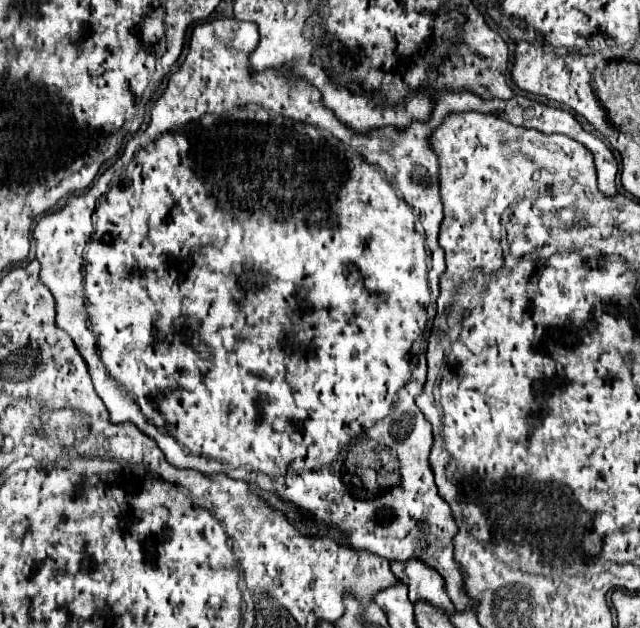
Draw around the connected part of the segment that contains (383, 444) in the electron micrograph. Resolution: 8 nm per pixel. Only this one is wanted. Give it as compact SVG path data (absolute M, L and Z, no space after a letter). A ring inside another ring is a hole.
M217 18L211 22L197 24L193 28L193 34L189 40L187 58L181 64L181 68L177 72L173 72L167 90L155 102L147 130L139 132L137 136L133 136L127 142L123 154L117 158L113 168L107 168L101 174L101 178L93 184L91 190L87 190L79 196L71 196L59 212L47 214L37 222L37 226L33 230L35 232L33 238L35 238L35 246L37 246L37 260L41 264L39 278L51 290L51 294L55 298L55 310L57 310L55 322L63 332L67 332L73 338L77 352L87 362L95 392L103 400L111 422L113 424L119 424L121 420L133 422L143 434L147 434L147 436L151 434L157 440L159 448L165 452L165 458L173 466L193 468L195 456L201 456L201 458L209 458L209 460L227 464L229 468L251 468L253 472L243 472L241 478L259 484L261 490L275 492L283 502L291 502L299 510L299 514L311 518L311 522L307 526L305 524L297 526L299 532L315 534L325 528L337 528L343 532L349 546L353 546L353 548L369 548L377 556L395 560L395 562L407 562L407 560L417 558L417 560L425 562L427 566L435 568L443 576L445 590L459 612L463 612L467 608L475 610L477 600L467 594L465 574L453 556L453 536L457 534L457 524L453 520L449 504L437 494L433 470L429 464L431 432L429 430L413 432L415 434L413 438L417 438L417 440L421 438L423 442L409 444L409 446L415 446L415 450L401 450L399 430L393 428L391 420L383 412L383 402L395 402L397 392L405 386L405 382L409 382L411 372L417 366L417 354L413 352L413 344L417 340L421 340L427 330L425 328L427 326L427 310L429 310L431 299L435 302L439 298L439 278L445 272L443 250L437 244L439 224L443 220L443 206L439 200L439 182L437 182L437 158L435 158L433 150L429 150L427 136L433 132L433 126L437 126L437 122L441 122L441 118L449 110L477 110L477 112L485 112L485 114L497 114L497 116L503 116L503 120L517 124L517 126L535 128L545 134L565 134L565 136L581 142L595 156L597 182L599 182L599 190L605 196L617 194L617 188L615 188L617 160L611 154L611 150L599 138L585 132L581 128L581 124L567 110L551 108L547 104L541 104L541 102L525 98L525 96L513 96L509 100L499 100L499 98L485 100L469 90L441 90L441 92L431 94L431 100L435 106L433 106L429 120L425 120L425 122L411 120L411 124L403 130L397 130L395 126L385 126L387 134L395 142L395 152L393 154L377 152L375 158L367 158L367 156L371 156L367 150L379 150L379 130L383 130L383 128L375 128L365 134L353 132L329 108L325 108L321 104L321 92L317 92L315 86L311 86L301 76L291 80L289 66L267 68L261 74L251 70L249 54L257 48L257 44L259 44L259 30L257 30L255 22L241 22L235 18ZM333 130L337 134L343 134L347 142L335 138L331 134ZM417 218L425 228L426 238L423 238L423 234L417 230ZM129 392L133 396L133 402L137 406L141 406L139 414L131 414ZM375 460L395 460L395 464L377 464L377 480L341 480L343 466L347 466L347 470L369 470L369 468L375 468Z

